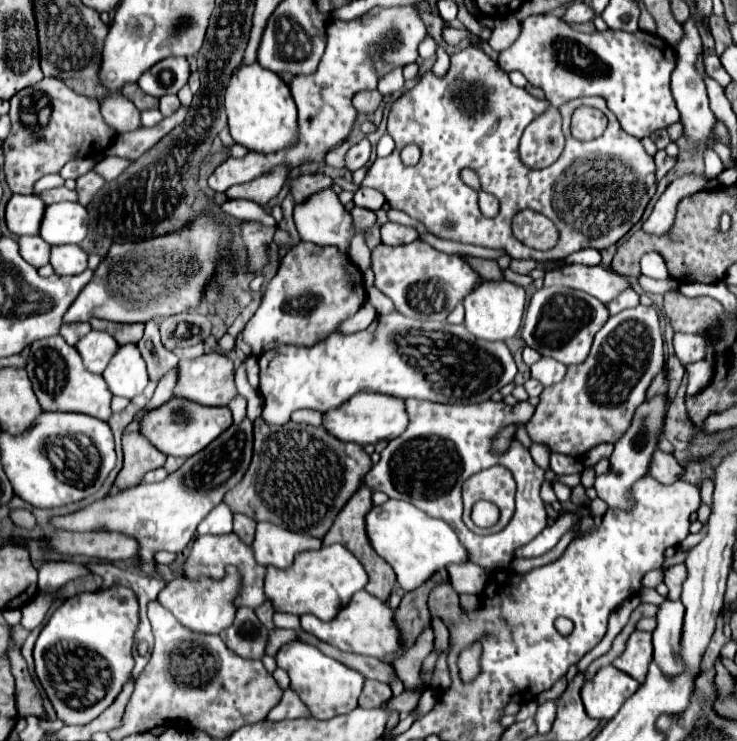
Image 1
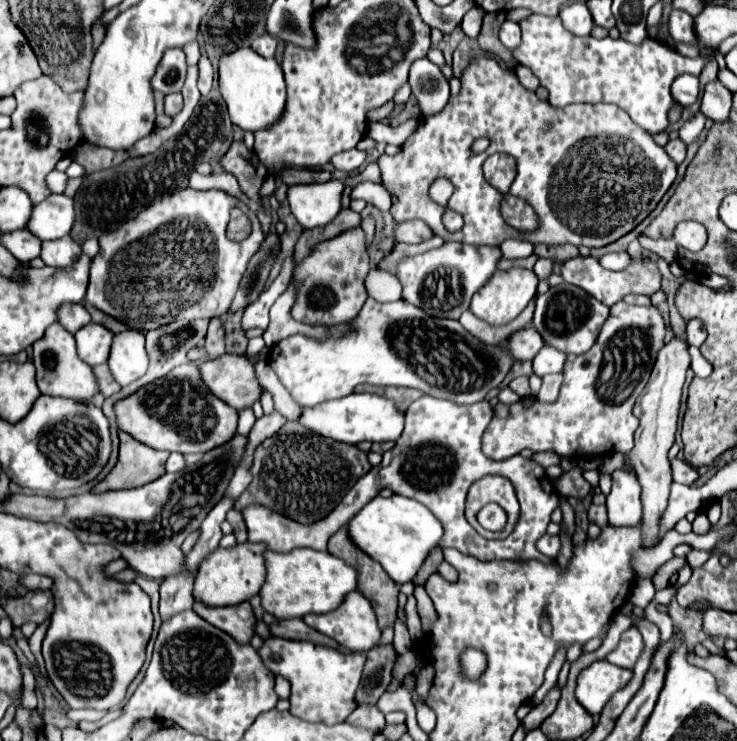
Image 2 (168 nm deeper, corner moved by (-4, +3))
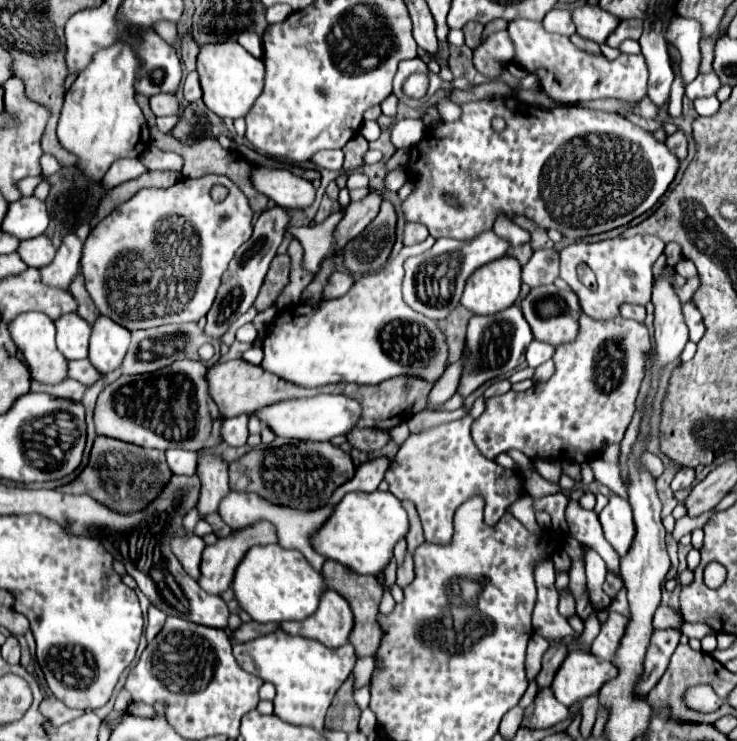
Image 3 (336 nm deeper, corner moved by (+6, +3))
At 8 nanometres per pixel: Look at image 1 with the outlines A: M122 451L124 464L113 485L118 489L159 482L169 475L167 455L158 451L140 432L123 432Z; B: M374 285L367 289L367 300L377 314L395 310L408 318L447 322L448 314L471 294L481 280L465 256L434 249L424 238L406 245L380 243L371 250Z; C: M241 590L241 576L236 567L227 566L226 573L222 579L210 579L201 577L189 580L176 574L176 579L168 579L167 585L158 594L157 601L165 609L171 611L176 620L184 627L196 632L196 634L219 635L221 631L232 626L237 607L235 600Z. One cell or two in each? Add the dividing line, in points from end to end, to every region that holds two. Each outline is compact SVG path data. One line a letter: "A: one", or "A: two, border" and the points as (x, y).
A: two, border (165, 466), (162, 465), (150, 470), (141, 479), (141, 483)
B: two, border (373, 285), (379, 288), (391, 300), (395, 309)
C: one

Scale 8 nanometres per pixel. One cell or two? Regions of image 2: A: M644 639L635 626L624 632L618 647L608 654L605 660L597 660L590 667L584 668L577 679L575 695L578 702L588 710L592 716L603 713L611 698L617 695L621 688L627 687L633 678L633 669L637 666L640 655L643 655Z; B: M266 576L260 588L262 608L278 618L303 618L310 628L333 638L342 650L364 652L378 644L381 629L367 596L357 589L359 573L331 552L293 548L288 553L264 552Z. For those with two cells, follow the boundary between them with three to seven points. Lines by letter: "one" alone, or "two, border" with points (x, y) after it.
A: two, border (605, 660), (607, 659), (616, 665), (632, 670)
B: two, border (356, 589), (353, 589), (331, 611), (325, 613), (306, 613), (302, 617)

